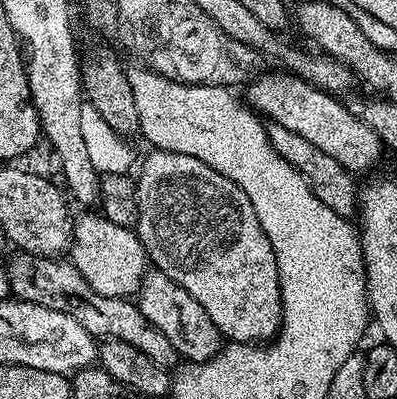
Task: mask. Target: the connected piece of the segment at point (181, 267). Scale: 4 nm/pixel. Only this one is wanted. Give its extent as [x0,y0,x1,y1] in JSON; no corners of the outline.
[135,149,283,344]

